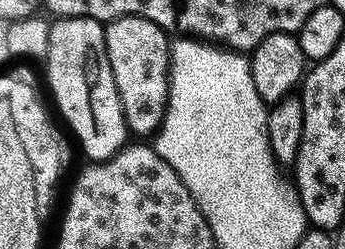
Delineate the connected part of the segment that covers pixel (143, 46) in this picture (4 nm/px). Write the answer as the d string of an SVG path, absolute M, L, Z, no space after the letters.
M126 18L106 27L109 64L113 68L113 80L117 80L117 92L121 96L121 108L125 108L127 129L136 139L147 140L158 134L167 115L171 95L171 47L172 39L166 30L144 18Z

